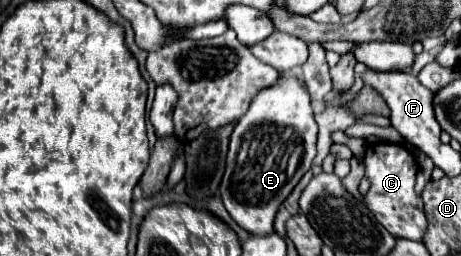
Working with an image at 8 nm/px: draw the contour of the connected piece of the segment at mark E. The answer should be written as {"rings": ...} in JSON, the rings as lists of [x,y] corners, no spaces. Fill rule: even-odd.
{"rings":[[[282,73],[270,89],[262,89],[262,93],[254,97],[230,137],[226,173],[220,183],[222,201],[240,227],[252,235],[274,231],[278,207],[316,157],[316,131],[310,95],[296,75]]]}

